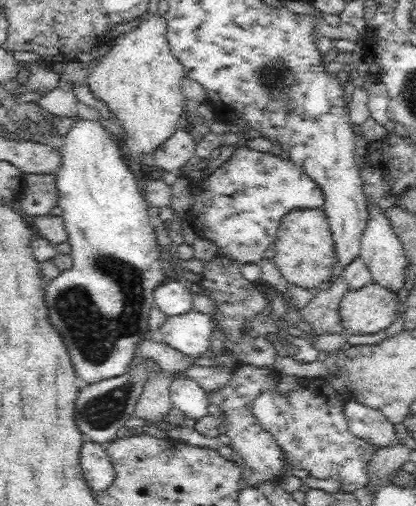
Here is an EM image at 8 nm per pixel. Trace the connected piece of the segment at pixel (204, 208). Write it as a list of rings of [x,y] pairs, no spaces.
[[[235,147],[233,154],[224,164],[216,168],[206,179],[191,185],[194,193],[194,205],[184,215],[196,230],[196,235],[212,241],[220,255],[237,261],[260,264],[264,251],[272,248],[277,238],[278,225],[289,212],[324,207],[324,197],[320,186],[308,177],[308,174],[291,159],[283,159],[270,152],[260,152],[247,147]]]

